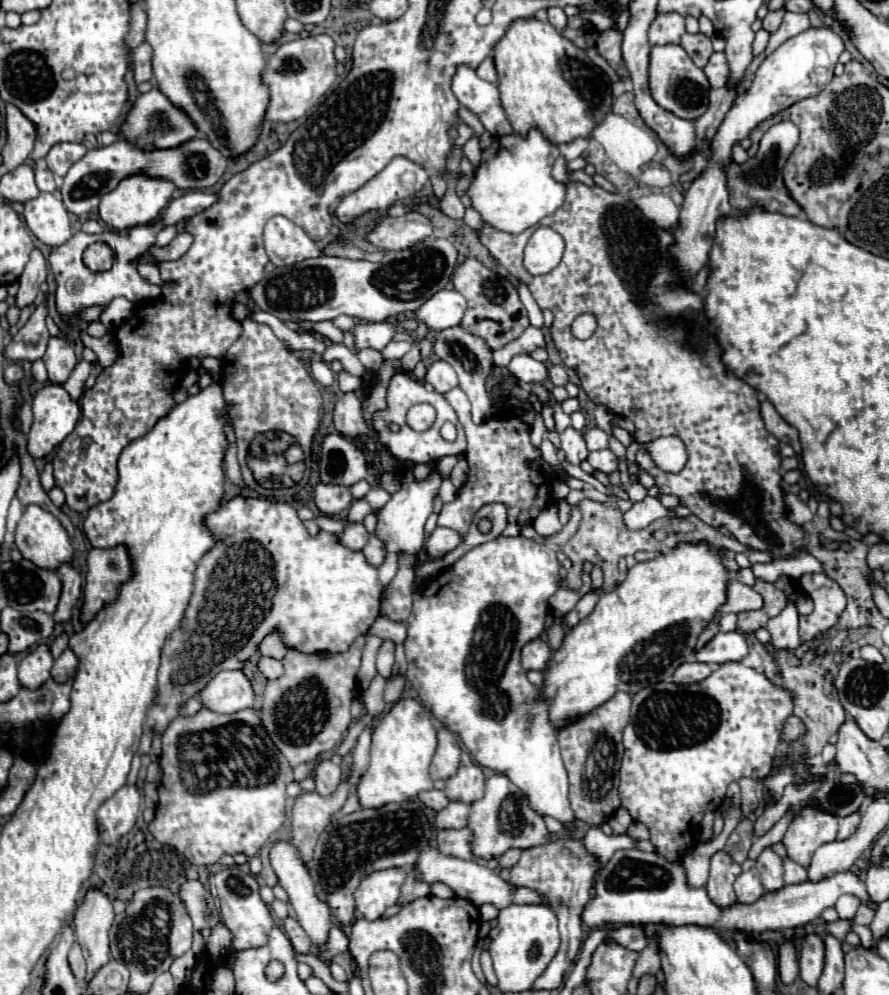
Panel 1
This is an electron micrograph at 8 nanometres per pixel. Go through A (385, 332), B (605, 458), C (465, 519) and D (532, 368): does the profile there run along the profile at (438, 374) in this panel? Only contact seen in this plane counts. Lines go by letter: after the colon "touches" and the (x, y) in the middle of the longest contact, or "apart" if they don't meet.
A: apart
B: apart
C: touches (449, 390)
D: apart

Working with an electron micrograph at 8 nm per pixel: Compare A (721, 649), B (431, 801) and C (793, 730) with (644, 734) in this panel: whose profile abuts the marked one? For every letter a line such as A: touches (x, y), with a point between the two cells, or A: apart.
A: touches (727, 662)
B: apart
C: touches (782, 725)

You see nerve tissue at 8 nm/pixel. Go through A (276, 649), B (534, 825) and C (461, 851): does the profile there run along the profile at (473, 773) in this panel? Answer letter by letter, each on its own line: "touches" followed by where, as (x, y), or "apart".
A: apart
B: touches (483, 793)
C: apart

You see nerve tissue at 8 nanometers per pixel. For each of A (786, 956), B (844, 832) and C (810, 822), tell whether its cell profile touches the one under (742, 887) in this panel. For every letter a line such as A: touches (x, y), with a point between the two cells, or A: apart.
A: apart
B: apart
C: apart

